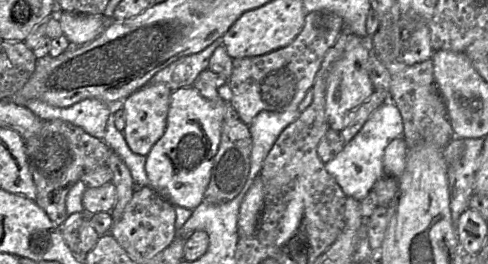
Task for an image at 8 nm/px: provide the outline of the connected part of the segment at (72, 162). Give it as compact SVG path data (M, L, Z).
M59 119L42 121L39 132L24 140L25 152L36 187L35 202L60 226L68 216L65 201L71 187L84 174L107 166L111 150L103 140L89 135L81 127Z

